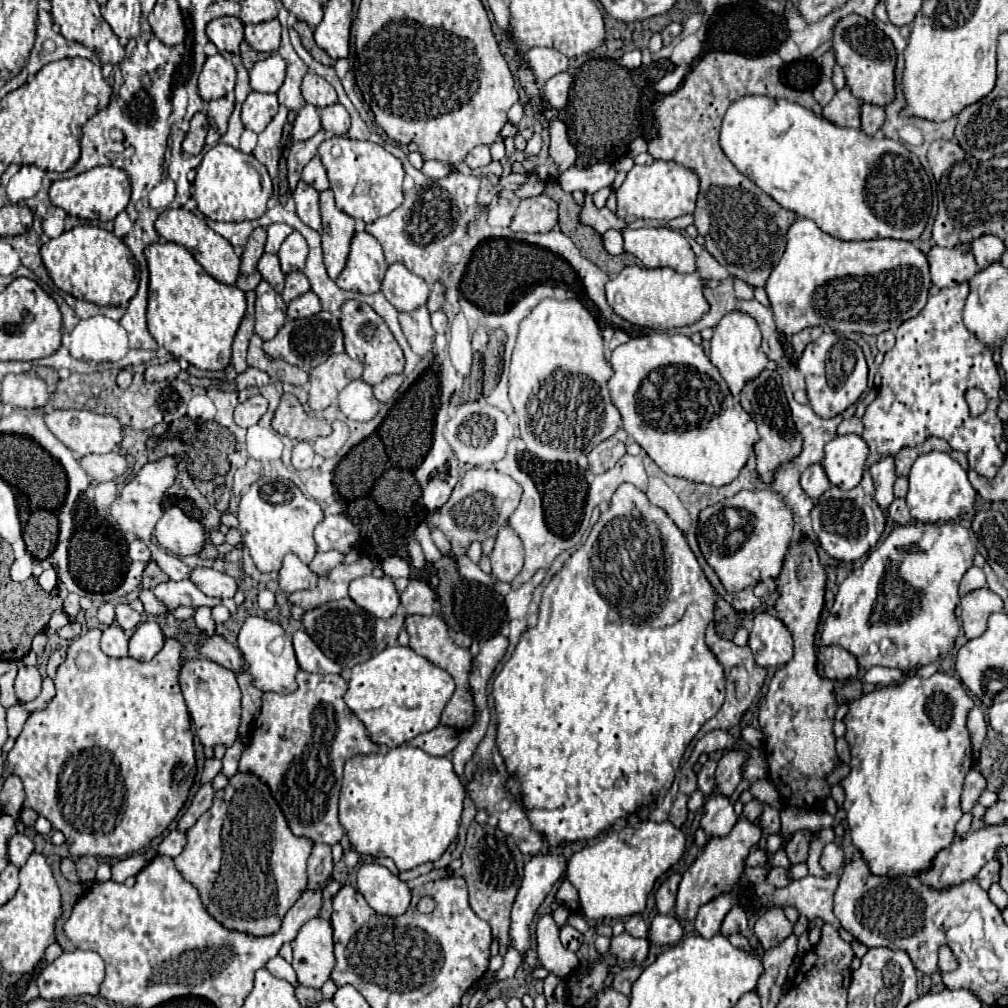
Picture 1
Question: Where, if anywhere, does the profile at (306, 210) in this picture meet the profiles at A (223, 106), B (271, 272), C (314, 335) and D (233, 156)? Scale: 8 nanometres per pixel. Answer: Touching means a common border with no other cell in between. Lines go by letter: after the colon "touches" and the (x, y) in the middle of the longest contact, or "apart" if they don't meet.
A: apart
B: apart
C: apart
D: apart

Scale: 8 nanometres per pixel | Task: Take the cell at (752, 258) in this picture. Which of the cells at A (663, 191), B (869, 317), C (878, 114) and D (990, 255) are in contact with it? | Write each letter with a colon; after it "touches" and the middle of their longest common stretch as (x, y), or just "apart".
A: touches (689, 168)
B: touches (783, 251)
C: apart
D: apart

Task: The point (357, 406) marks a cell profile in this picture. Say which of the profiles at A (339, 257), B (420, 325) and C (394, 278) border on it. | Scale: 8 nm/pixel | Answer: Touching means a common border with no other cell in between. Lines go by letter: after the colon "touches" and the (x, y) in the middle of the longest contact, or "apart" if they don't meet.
A: apart
B: apart
C: apart

